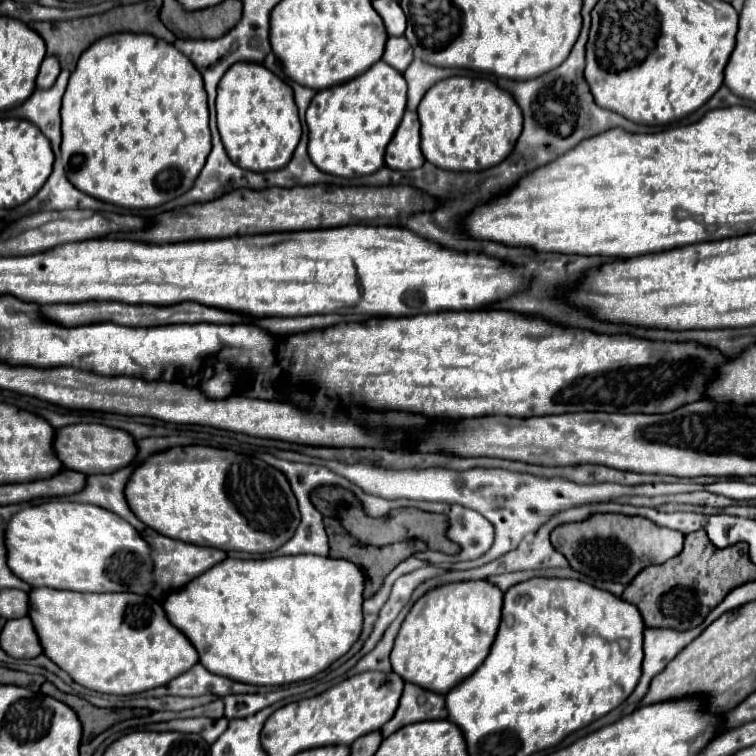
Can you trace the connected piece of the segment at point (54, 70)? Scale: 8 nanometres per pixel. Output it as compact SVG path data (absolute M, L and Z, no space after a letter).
M46 56L46 58L44 58L44 62L42 62L42 66L40 66L40 74L38 74L36 86L38 86L38 88L42 88L42 90L50 88L50 86L56 82L58 74L60 74L58 58L56 58L56 56Z

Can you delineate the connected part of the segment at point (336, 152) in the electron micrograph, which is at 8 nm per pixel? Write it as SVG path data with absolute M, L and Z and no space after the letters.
M376 62L364 74L320 90L308 110L308 154L328 174L354 178L374 174L384 166L384 150L392 140L406 108L406 80L386 62Z

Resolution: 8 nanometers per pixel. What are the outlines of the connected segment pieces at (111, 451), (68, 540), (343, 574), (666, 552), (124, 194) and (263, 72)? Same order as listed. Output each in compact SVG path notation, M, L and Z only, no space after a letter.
M72 424L58 428L54 434L52 444L58 460L70 468L78 470L82 474L108 474L114 470L120 470L136 456L136 444L134 438L118 428L110 428L104 424Z
M42 502L16 512L4 530L6 564L30 586L48 586L74 592L134 592L148 594L154 588L150 546L120 516L100 506L82 502Z
M314 554L258 560L226 558L194 578L194 582L188 582L186 588L170 592L162 608L168 620L180 632L186 632L206 670L246 684L280 686L312 678L350 650L362 632L362 590L364 576L348 560Z
M592 514L582 522L556 526L550 534L550 542L560 554L566 556L570 568L586 574L588 578L628 584L642 568L650 564L662 564L680 554L684 534L662 528L642 516Z
M120 32L96 40L78 60L64 94L62 158L70 182L116 206L162 206L190 190L212 150L200 72L172 44L150 34Z
M236 62L222 76L216 98L216 120L230 160L252 172L284 168L300 140L300 120L292 88L256 62Z

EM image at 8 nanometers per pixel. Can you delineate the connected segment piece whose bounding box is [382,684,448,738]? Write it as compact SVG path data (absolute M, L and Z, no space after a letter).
M406 684L394 718L382 726L382 736L388 738L390 734L394 734L406 724L446 718L448 714L446 714L444 698L446 696L442 694L430 694L430 690L418 690L418 686Z

